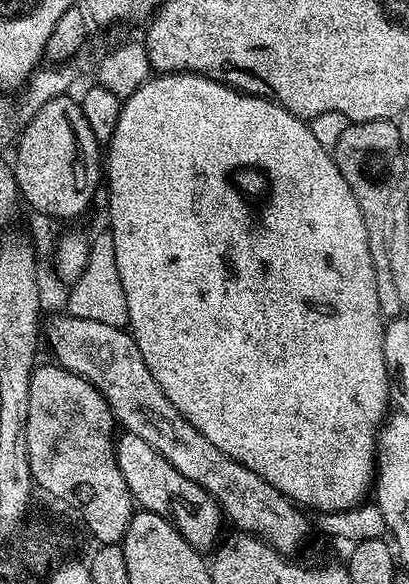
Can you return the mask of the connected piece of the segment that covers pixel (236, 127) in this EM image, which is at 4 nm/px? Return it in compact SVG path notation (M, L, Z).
M155 73L140 84L131 95L127 96L121 103L119 119L116 121L115 134L112 136L108 149L104 154L104 186L110 189L110 226L108 233L112 236L114 247L116 248L116 272L120 272L120 284L124 288L124 296L128 300L128 316L130 321L128 329L133 334L136 344L140 348L140 356L152 372L156 384L172 400L172 404L182 415L190 421L201 434L224 456L232 456L244 468L256 472L272 488L276 488L280 493L290 499L291 502L302 508L316 510L316 512L346 510L359 505L367 496L372 483L376 477L376 459L378 457L378 436L388 417L388 411L392 406L392 383L390 373L386 371L386 361L384 360L384 332L386 322L380 312L380 300L376 300L376 272L372 264L372 252L368 248L368 232L364 224L364 216L360 212L360 204L356 204L356 196L352 196L352 188L340 176L340 168L335 164L331 151L325 150L316 136L312 136L309 125L303 119L297 118L292 112L285 110L278 103L270 101L269 98L257 98L255 94L243 94L241 90L236 90L232 86L227 86L225 82L217 82L204 74L160 74Z

